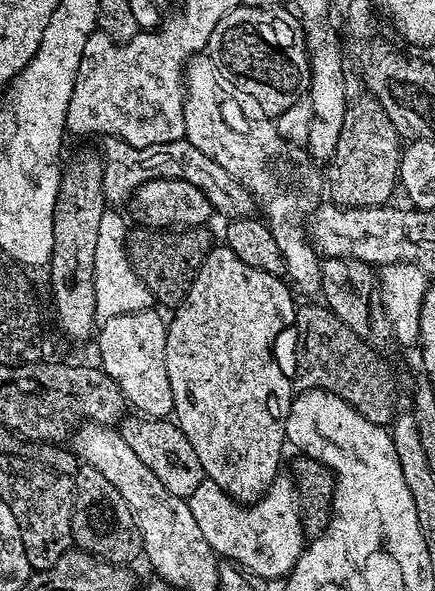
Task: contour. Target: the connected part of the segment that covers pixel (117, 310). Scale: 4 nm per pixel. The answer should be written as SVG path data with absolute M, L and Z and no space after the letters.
M107 208L104 216L100 216L99 235L96 238L93 284L96 291L96 320L99 323L107 322L112 316L148 310L155 305L152 292L134 271L134 263L130 261L128 225L114 210L117 209Z

